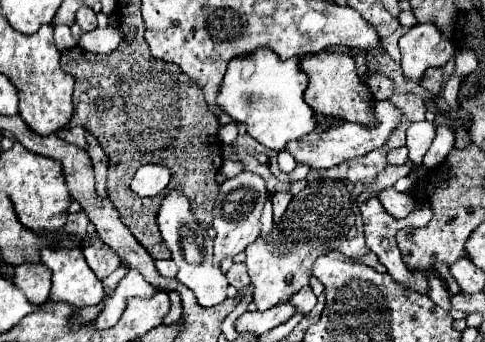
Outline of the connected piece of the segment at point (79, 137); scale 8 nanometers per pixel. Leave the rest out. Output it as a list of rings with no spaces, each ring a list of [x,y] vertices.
[[[66,128],[66,130],[60,130],[60,132],[58,132],[58,138],[62,138],[64,142],[70,142],[70,144],[82,148],[82,150],[86,150],[88,144],[86,144],[84,134],[86,134],[84,128]]]

